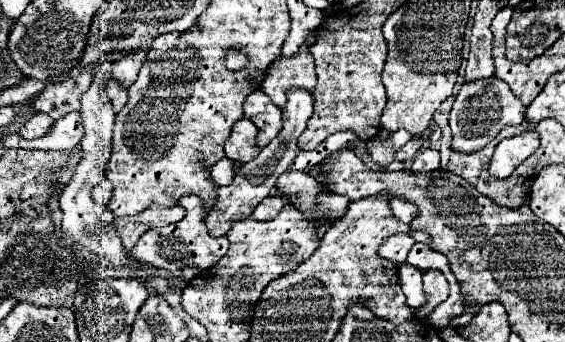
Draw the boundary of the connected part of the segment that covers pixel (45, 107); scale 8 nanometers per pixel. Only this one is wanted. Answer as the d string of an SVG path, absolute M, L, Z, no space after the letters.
M80 73L76 77L70 77L60 83L50 83L34 101L32 109L50 115L52 119L62 119L70 111L80 111L80 95L84 89L90 87L86 79L92 79L92 75Z

